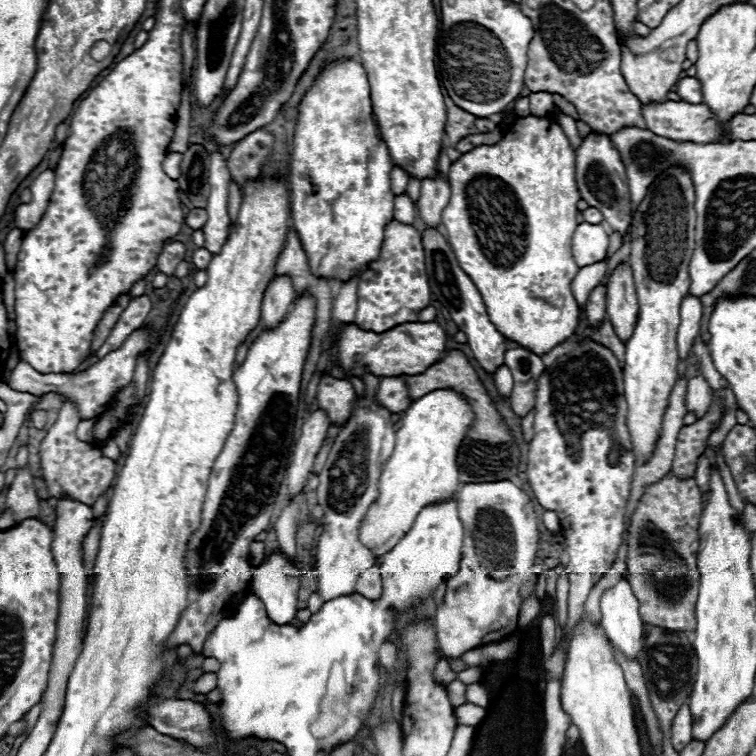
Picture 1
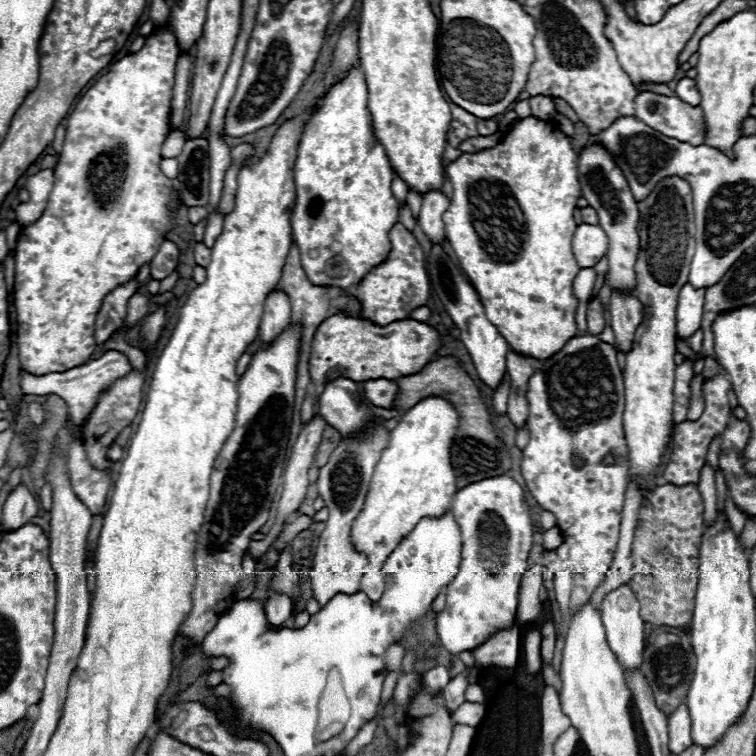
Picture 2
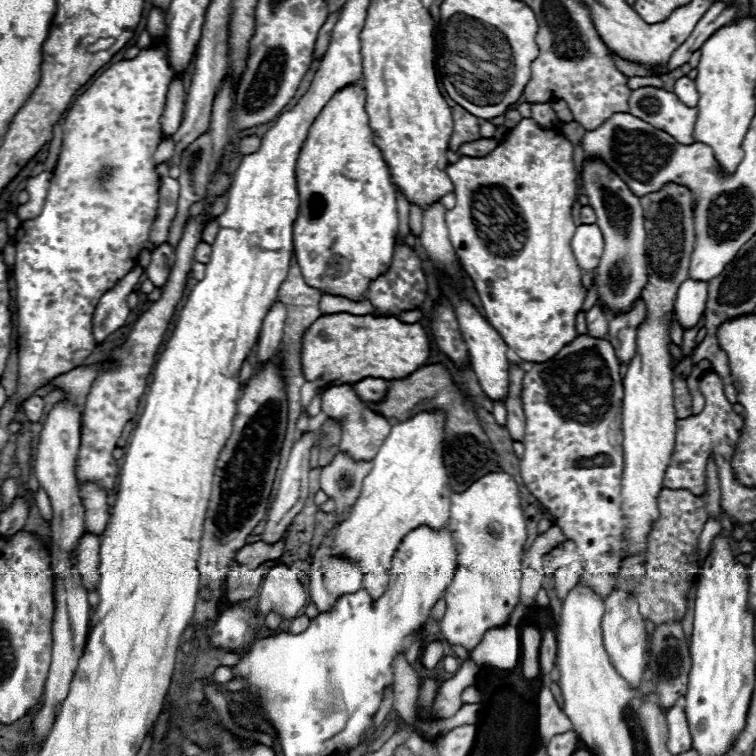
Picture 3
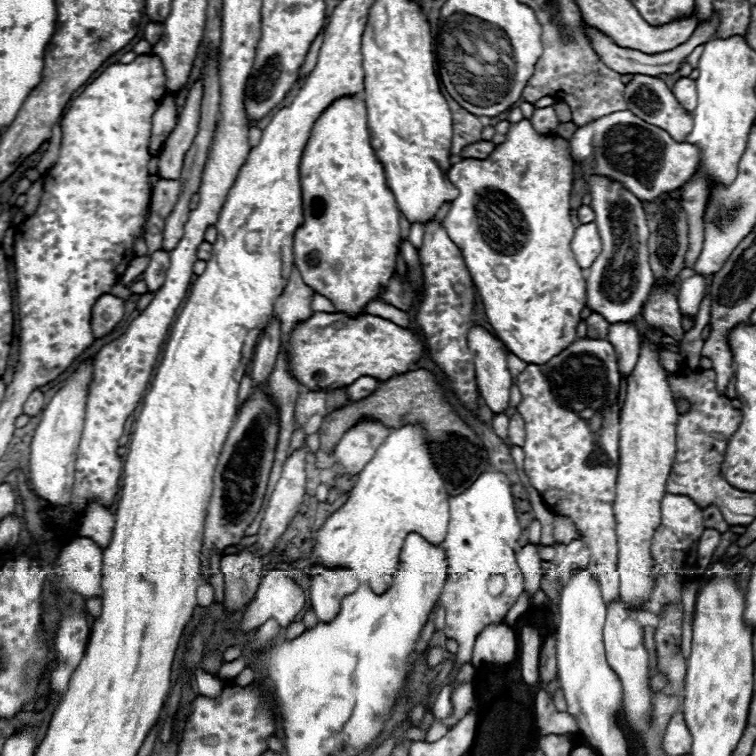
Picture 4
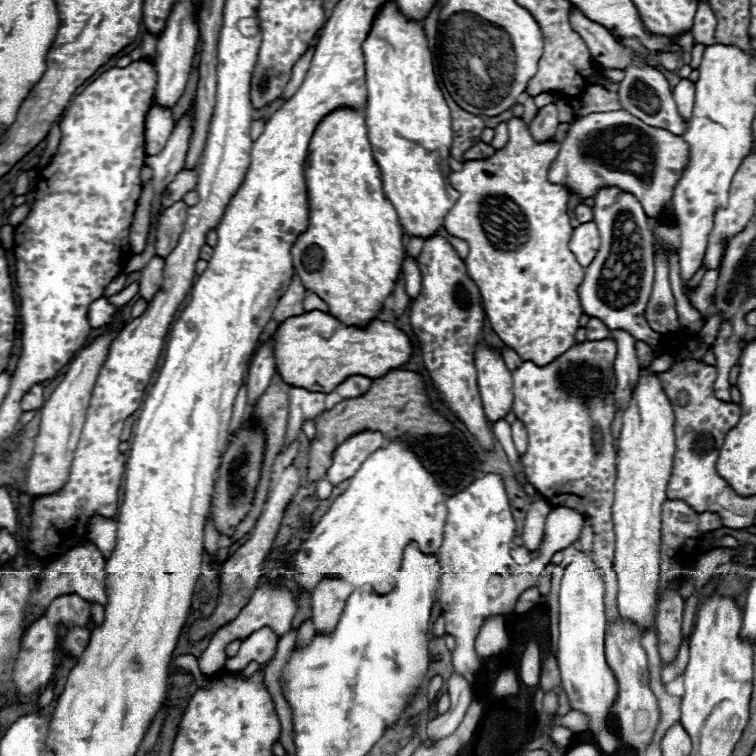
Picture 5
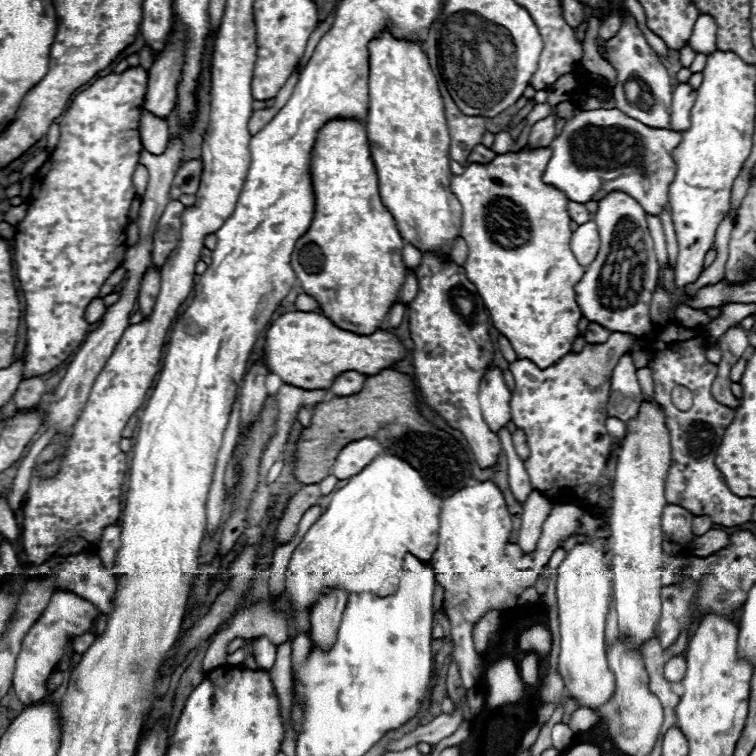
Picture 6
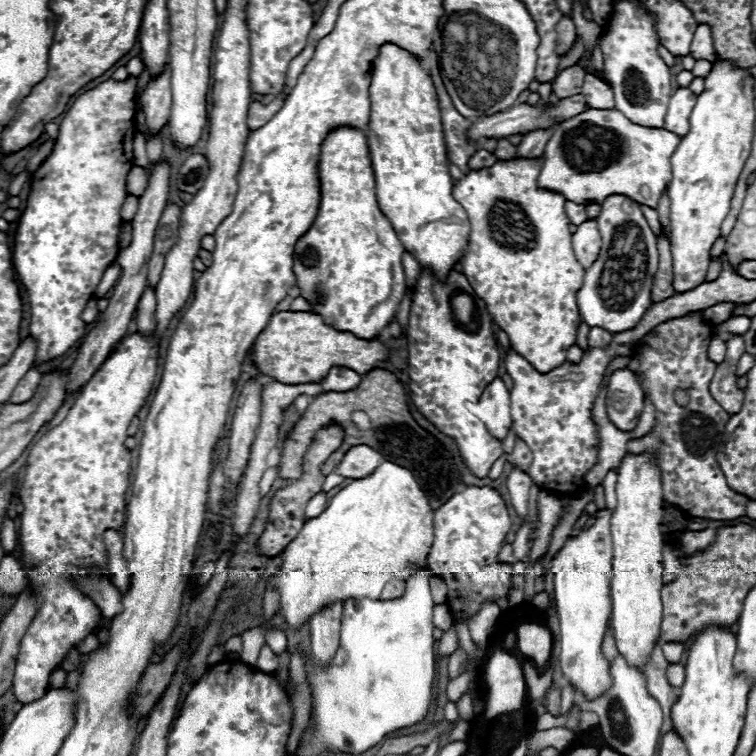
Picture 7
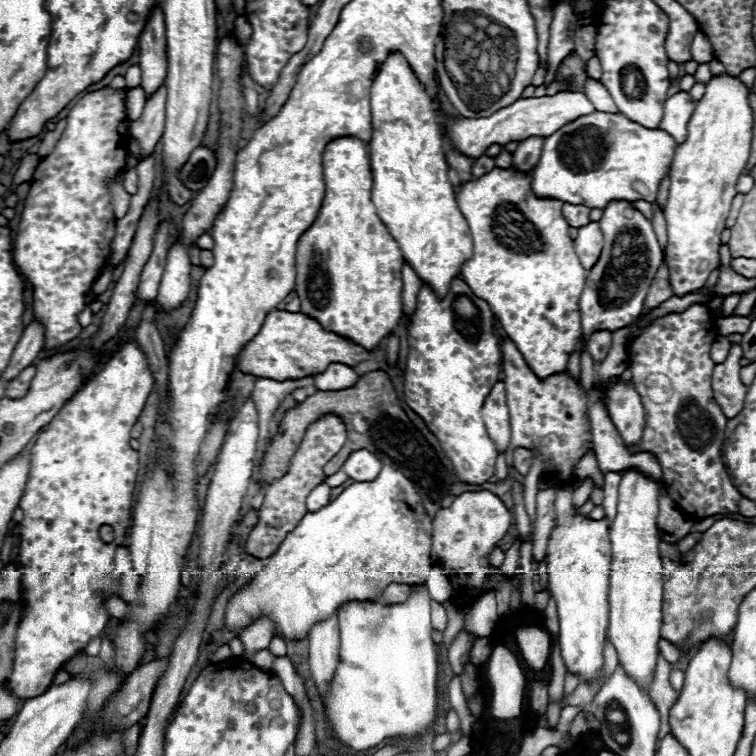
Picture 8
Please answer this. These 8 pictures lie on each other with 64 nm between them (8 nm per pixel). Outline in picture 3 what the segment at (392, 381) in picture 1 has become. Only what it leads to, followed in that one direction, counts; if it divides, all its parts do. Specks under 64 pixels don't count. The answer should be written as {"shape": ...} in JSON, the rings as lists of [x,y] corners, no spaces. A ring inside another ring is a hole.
{"shape":[[[364,378],[364,380],[358,380],[354,384],[354,388],[356,388],[356,394],[360,396],[360,400],[364,400],[364,402],[378,402],[386,394],[388,382],[382,380],[382,378]]]}

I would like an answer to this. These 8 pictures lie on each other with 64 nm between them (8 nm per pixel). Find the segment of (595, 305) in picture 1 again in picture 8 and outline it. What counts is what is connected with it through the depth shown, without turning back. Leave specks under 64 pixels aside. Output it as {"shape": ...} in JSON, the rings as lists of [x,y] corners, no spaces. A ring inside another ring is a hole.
{"shape":[[[608,330],[594,332],[588,338],[588,352],[594,358],[594,362],[604,362],[610,346],[612,346],[612,332],[608,332]]]}

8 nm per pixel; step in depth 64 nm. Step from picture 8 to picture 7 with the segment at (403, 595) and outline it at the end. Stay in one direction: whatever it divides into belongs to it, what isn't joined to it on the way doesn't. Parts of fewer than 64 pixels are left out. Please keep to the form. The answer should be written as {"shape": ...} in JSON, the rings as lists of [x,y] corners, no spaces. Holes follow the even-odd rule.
{"shape":[[[392,580],[392,582],[388,582],[386,586],[384,586],[384,590],[382,590],[382,598],[398,598],[400,594],[404,594],[404,588],[406,588],[406,584],[402,582],[402,580]]]}

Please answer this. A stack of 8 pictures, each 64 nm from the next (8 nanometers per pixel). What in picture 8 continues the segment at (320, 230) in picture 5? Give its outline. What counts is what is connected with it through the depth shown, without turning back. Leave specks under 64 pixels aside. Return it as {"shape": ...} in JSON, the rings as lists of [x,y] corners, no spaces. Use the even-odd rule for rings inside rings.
{"shape":[[[336,138],[332,140],[322,156],[322,166],[324,166],[324,182],[326,182],[326,194],[324,194],[324,202],[322,208],[318,212],[318,218],[314,220],[314,224],[300,236],[298,240],[298,248],[296,248],[296,284],[294,284],[294,292],[298,294],[302,306],[300,312],[314,318],[316,322],[322,324],[324,330],[334,332],[338,336],[344,336],[352,342],[356,342],[358,346],[362,346],[364,350],[374,350],[382,338],[386,338],[388,334],[392,334],[398,328],[398,320],[402,316],[402,252],[398,248],[398,244],[394,242],[394,238],[390,236],[390,232],[386,230],[386,226],[380,222],[374,202],[372,202],[372,170],[370,170],[370,156],[368,150],[364,146],[362,140],[358,138]]]}

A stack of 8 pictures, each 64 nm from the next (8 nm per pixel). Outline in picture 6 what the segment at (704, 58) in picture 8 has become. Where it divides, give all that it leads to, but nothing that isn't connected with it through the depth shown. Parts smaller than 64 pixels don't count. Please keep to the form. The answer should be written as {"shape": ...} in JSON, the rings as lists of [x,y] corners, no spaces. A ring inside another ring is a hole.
{"shape":[[[698,16],[690,36],[690,48],[704,56],[710,56],[716,50],[716,22],[710,16]]]}

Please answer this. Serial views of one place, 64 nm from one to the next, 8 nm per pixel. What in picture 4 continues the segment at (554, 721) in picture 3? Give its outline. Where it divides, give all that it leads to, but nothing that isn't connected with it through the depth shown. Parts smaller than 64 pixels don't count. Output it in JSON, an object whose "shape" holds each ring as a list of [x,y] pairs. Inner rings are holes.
{"shape":[[[540,690],[534,698],[534,708],[536,708],[536,724],[538,730],[546,734],[564,734],[564,732],[578,732],[576,718],[568,712],[558,712],[548,698],[546,690]]]}

